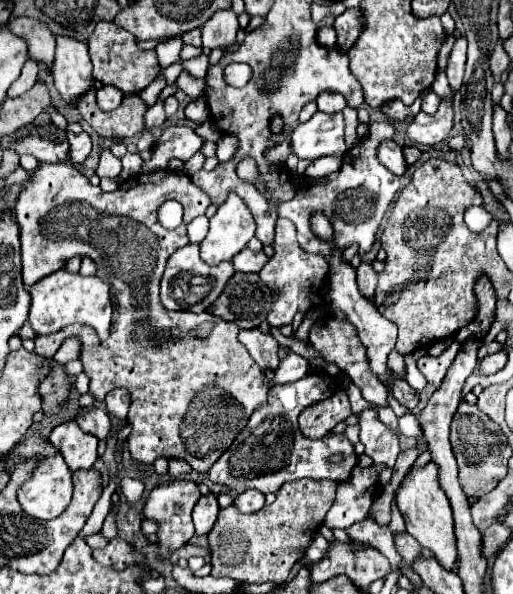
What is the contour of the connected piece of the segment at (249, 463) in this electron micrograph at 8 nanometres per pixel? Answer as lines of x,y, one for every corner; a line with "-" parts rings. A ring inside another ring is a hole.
308,373
300,381
274,385
268,395
268,403
254,411
248,425
238,433
234,443
222,453
222,457
210,467
208,481
220,483
236,493
244,493
248,489
258,489
260,493
276,493
286,481
294,479
332,479
336,483
346,481
350,469
358,463
358,455
354,453
354,445
346,439
346,435
322,437
316,441
306,439
298,431
298,415
308,405
314,405
332,395
336,389
334,379
322,373
-
330,453
344,453
342,465
326,465
326,457

